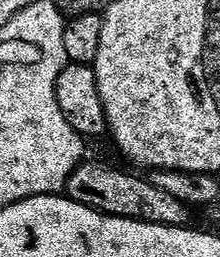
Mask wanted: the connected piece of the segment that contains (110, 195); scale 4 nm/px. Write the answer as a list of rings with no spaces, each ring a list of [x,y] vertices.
[[[85,161],[70,176],[66,187],[67,197],[73,202],[81,202],[99,214],[109,214],[115,218],[138,220],[163,226],[191,227],[193,207],[188,203],[170,196],[170,192],[162,192],[147,177],[139,178],[136,174],[127,174],[116,166],[103,166],[100,162]]]

